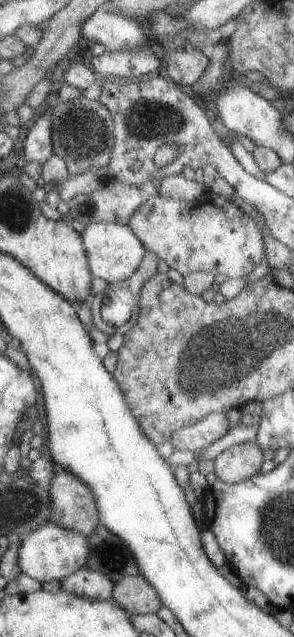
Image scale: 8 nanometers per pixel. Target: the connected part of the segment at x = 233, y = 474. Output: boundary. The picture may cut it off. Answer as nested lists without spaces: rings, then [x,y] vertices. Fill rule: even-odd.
[[[252,441],[228,447],[213,462],[217,478],[230,484],[236,484],[257,475],[265,463],[262,448]]]

